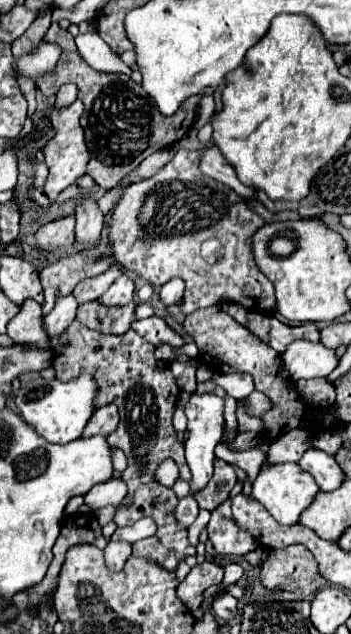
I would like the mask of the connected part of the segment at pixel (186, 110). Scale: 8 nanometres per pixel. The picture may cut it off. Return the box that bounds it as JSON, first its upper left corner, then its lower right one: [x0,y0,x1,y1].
[36,23,200,189]

